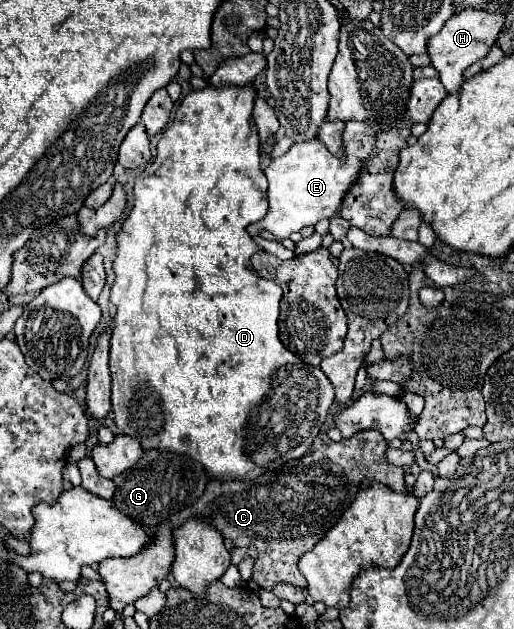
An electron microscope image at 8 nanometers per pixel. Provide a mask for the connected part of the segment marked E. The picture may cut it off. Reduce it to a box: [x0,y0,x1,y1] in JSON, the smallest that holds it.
[248,123,380,241]

